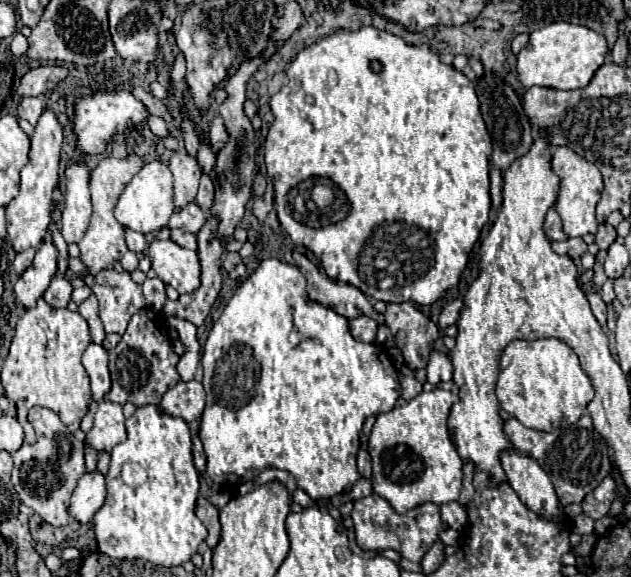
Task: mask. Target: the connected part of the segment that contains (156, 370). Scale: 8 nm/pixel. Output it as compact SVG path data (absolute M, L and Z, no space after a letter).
M142 308L130 318L128 328L122 340L118 342L118 346L110 350L112 388L106 398L116 404L126 404L126 402L132 402L134 406L158 404L162 394L180 382L176 364L178 364L178 354L172 350L166 318L160 312Z

